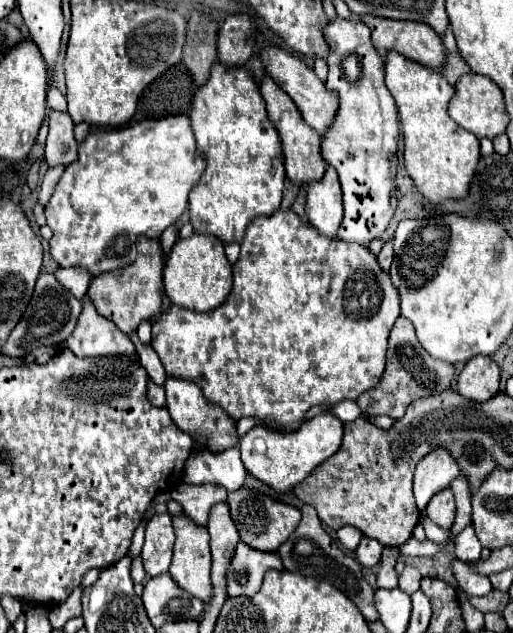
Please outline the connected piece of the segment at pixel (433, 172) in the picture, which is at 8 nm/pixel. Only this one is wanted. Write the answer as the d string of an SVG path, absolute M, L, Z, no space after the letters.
M388 51L386 57L386 85L400 111L404 163L418 191L432 205L446 199L464 199L480 159L480 143L474 133L456 125L448 115L448 103L456 89L444 79L442 73L426 69L424 65L406 59L396 51Z

